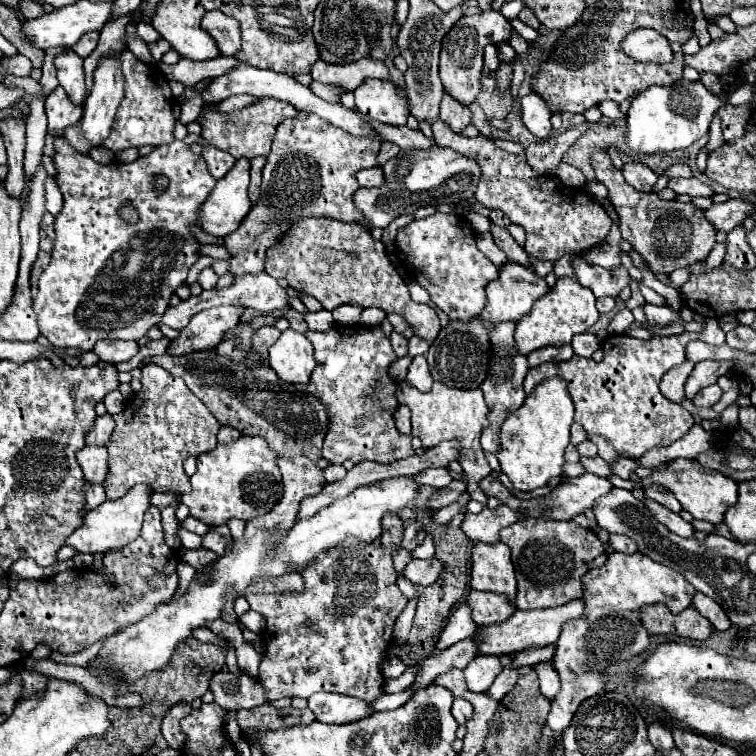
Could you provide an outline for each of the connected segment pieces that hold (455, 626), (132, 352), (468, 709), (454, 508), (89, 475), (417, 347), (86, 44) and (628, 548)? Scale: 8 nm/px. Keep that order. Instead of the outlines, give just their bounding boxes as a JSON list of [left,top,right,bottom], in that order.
[[436,604,476,650],[94,340,140,364],[452,698,474,724],[432,492,470,524],[78,446,108,484],[408,336,428,358],[72,32,98,58],[608,534,638,554]]

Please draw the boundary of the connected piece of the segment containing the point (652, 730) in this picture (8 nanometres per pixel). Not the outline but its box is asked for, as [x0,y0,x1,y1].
[648,724,674,750]

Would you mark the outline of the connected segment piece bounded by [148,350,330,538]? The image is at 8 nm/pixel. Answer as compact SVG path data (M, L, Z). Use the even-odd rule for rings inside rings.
M202 350L184 356L162 354L148 358L148 362L166 368L172 376L180 376L222 426L232 426L244 436L264 436L272 450L278 452L278 468L282 472L284 496L280 504L276 504L276 508L268 512L268 516L248 520L244 536L252 536L252 532L256 532L258 528L276 528L276 532L292 528L298 518L300 502L306 496L320 494L326 484L318 460L322 458L322 442L330 426L328 408L316 396L304 392L290 392L286 388L258 390L258 366L248 366L244 360L236 362L216 352Z

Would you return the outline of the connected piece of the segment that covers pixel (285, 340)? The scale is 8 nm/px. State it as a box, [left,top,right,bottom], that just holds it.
[270,328,314,382]

